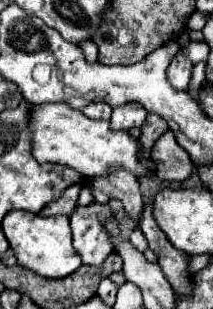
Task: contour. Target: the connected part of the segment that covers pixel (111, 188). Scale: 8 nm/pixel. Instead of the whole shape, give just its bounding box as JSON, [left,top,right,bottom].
[93,170,145,224]

